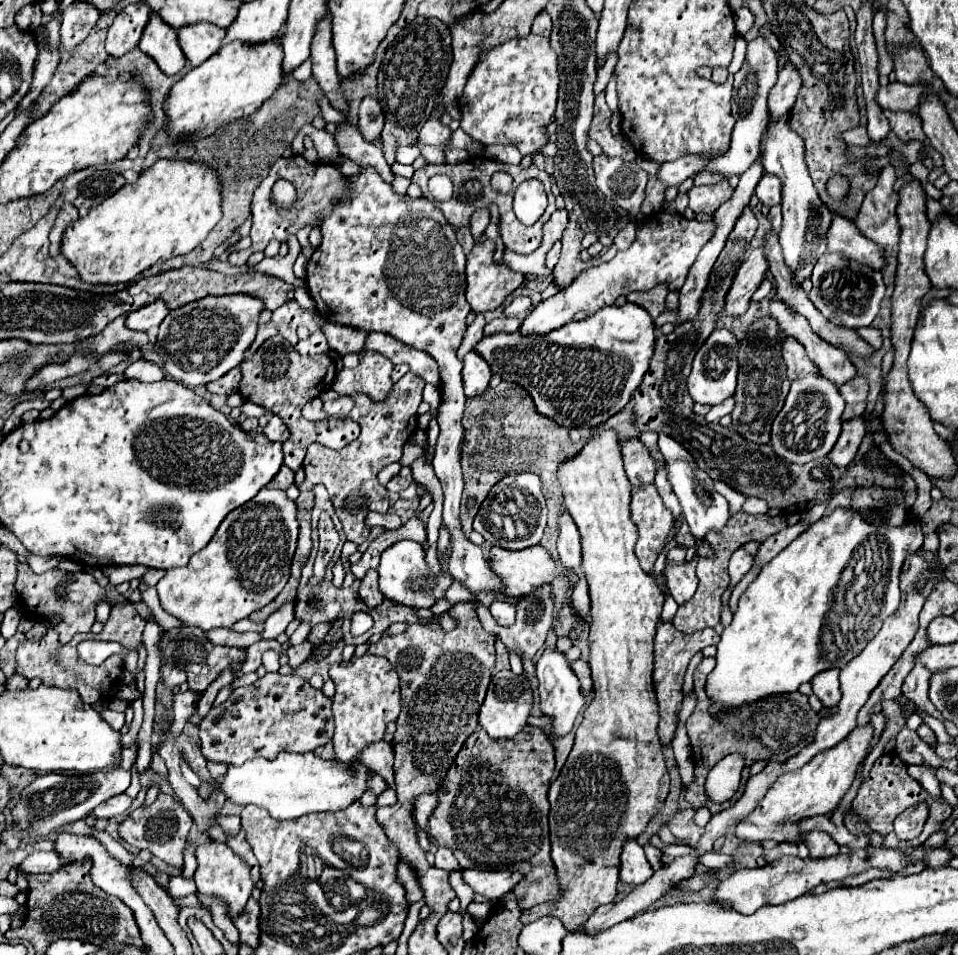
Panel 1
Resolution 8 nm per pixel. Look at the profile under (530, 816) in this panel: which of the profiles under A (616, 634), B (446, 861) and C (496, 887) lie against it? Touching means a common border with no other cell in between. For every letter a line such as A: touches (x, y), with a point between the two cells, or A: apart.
A: touches (549, 855)
B: touches (453, 854)
C: touches (499, 869)

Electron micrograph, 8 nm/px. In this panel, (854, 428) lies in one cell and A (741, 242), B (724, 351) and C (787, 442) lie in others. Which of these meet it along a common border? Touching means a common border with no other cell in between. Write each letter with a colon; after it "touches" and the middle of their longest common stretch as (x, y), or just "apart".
A: touches (837, 465)
B: apart
C: touches (836, 440)

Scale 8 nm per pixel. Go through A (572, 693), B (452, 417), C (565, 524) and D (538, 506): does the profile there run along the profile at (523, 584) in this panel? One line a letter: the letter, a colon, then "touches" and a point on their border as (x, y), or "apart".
A: apart
B: touches (493, 571)
C: touches (571, 570)
D: touches (511, 549)

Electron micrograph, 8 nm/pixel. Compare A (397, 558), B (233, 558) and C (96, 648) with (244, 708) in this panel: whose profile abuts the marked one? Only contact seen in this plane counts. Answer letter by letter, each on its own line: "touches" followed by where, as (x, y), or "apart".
A: apart
B: apart
C: apart

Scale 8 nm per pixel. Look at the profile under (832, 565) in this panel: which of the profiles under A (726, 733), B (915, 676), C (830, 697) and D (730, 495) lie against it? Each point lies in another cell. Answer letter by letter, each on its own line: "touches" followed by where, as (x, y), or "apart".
A: touches (736, 708)
B: apart
C: touches (824, 672)
D: apart

